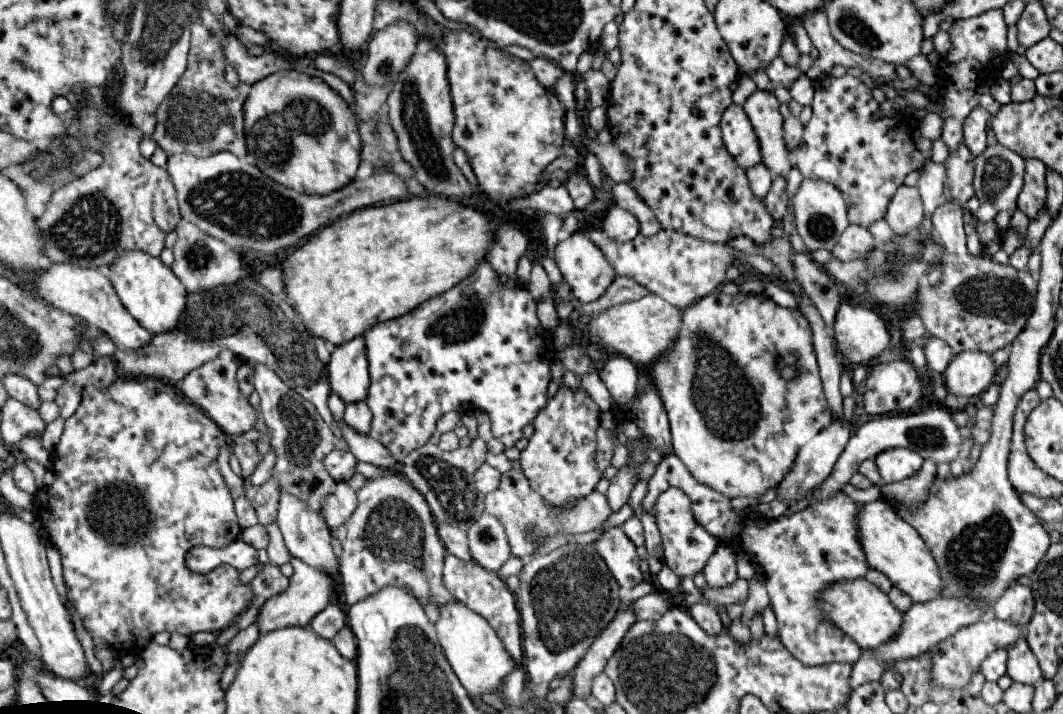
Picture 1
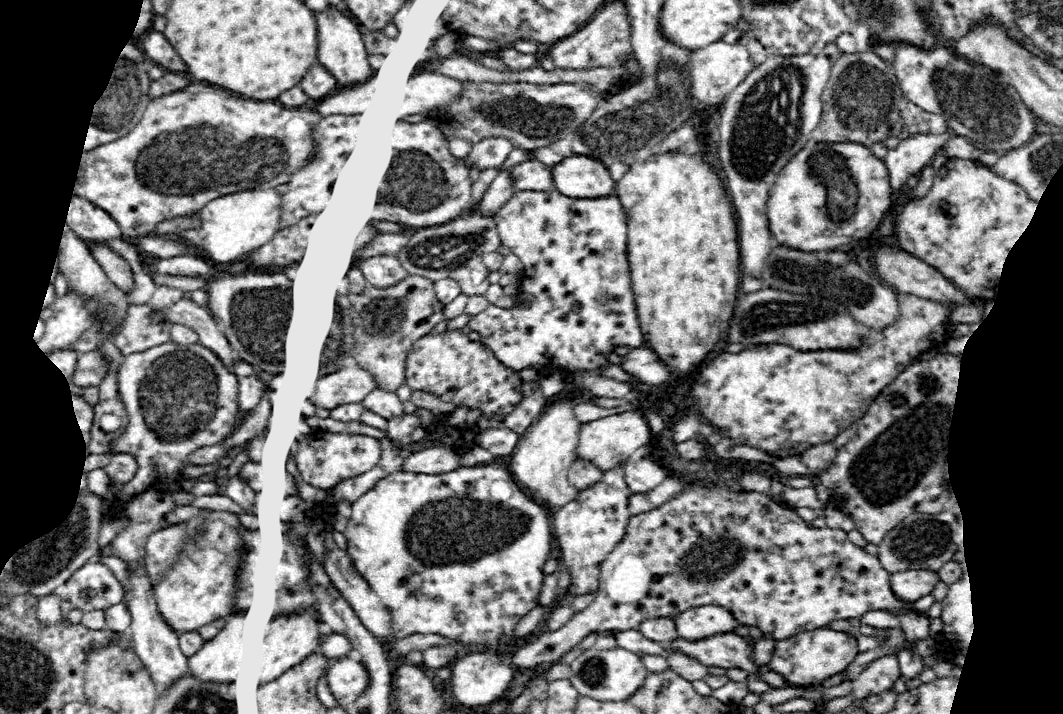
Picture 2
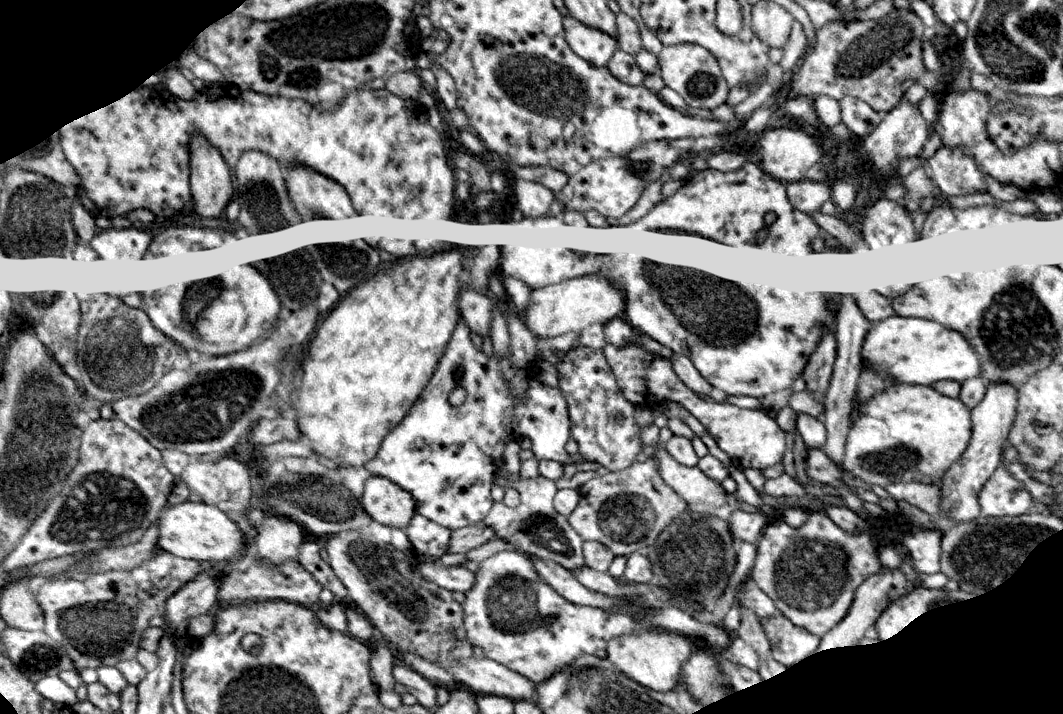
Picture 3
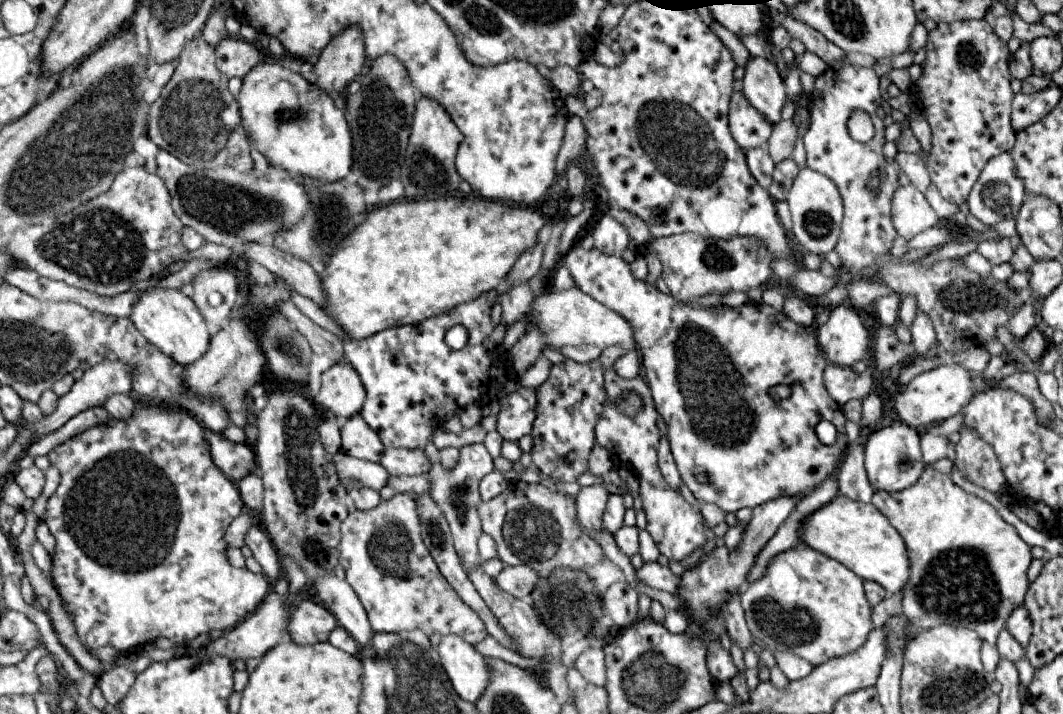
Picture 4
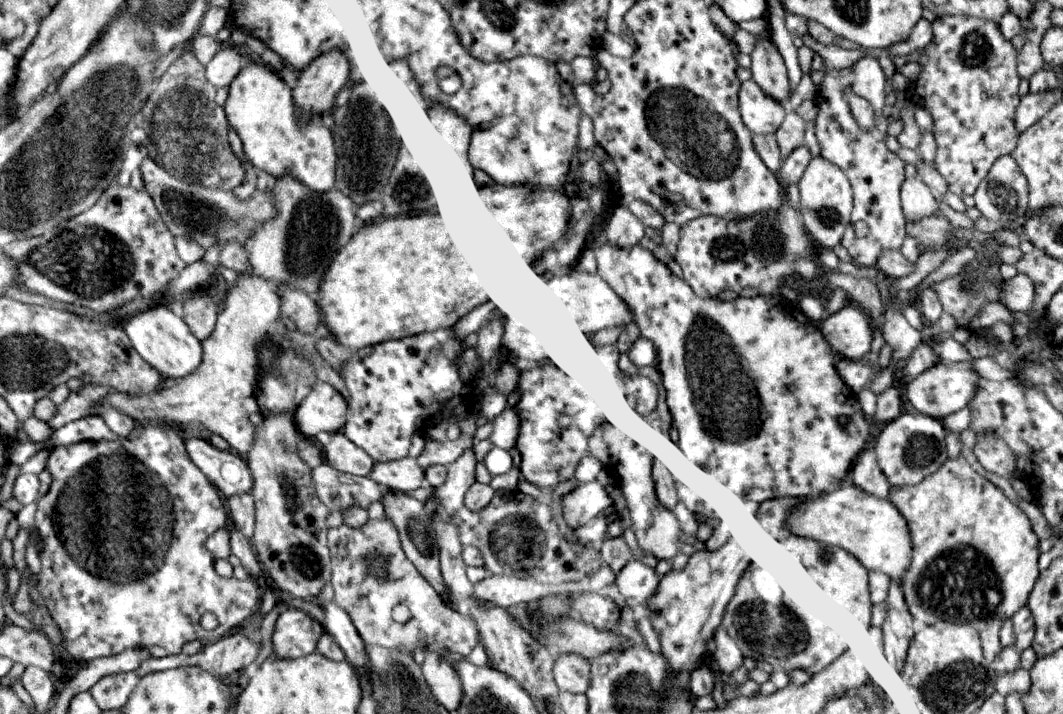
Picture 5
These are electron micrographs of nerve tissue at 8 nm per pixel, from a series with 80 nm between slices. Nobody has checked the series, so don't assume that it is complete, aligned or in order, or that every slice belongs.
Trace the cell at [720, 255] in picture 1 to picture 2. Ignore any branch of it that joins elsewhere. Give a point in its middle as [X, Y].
[587, 529]

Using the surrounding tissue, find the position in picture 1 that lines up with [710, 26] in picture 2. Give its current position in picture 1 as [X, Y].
[165, 288]

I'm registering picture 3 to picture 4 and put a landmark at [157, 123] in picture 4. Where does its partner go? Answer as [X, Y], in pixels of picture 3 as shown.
[90, 380]

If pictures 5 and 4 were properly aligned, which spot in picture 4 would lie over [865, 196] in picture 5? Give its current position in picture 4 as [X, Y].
[856, 203]

